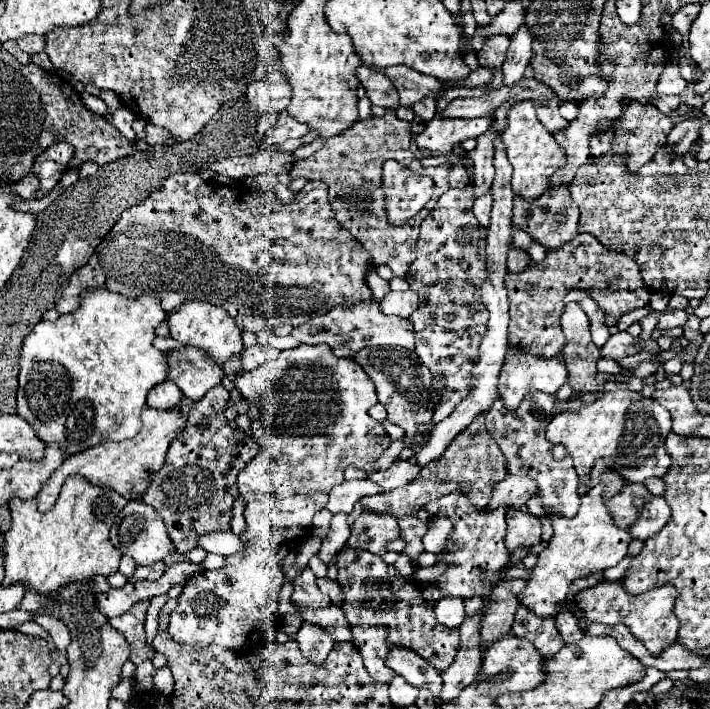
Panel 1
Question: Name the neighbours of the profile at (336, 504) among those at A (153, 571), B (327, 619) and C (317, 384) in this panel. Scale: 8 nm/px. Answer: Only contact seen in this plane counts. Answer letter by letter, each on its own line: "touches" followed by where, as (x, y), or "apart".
A: apart
B: apart
C: touches (329, 492)

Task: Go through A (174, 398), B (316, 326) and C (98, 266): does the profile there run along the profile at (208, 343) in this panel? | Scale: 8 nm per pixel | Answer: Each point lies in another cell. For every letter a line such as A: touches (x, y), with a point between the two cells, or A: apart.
A: apart
B: apart
C: touches (204, 301)

